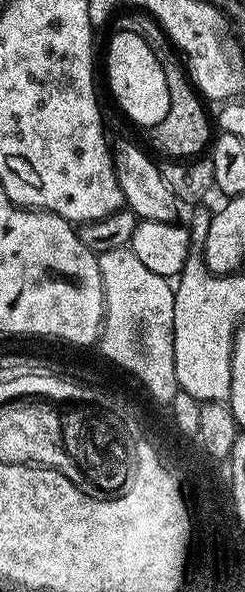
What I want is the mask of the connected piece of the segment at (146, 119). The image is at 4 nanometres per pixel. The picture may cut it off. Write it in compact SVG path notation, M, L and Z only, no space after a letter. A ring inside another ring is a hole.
M116 31L116 36L107 44L107 84L119 103L119 108L135 124L140 124L143 130L150 130L169 114L169 85L165 82L165 70L163 61L157 58L154 48L149 47L147 42L132 32Z

